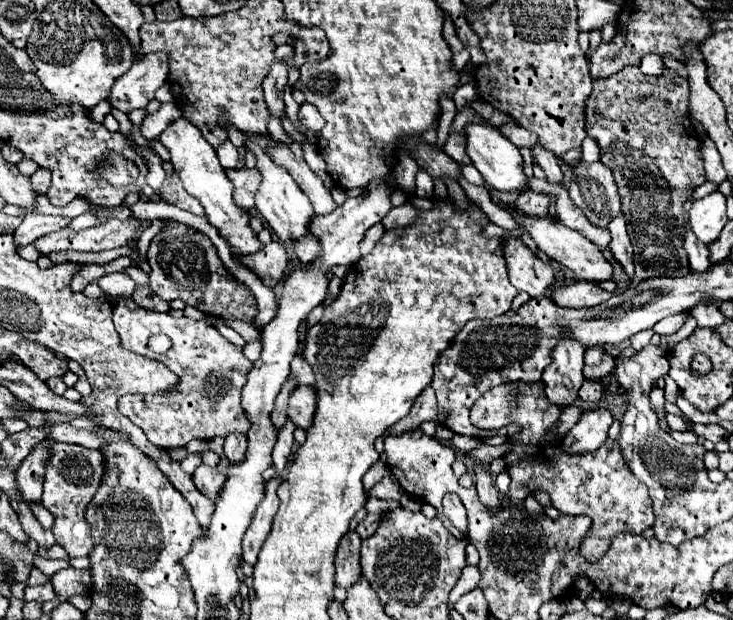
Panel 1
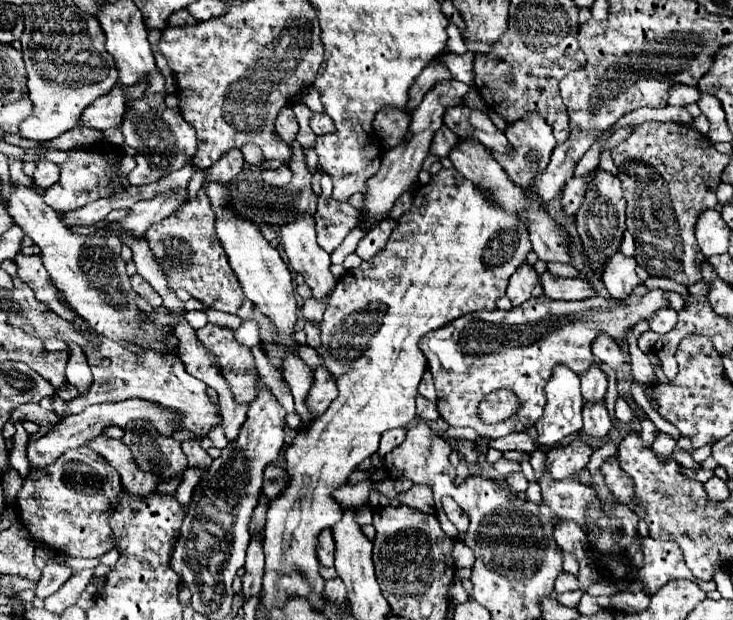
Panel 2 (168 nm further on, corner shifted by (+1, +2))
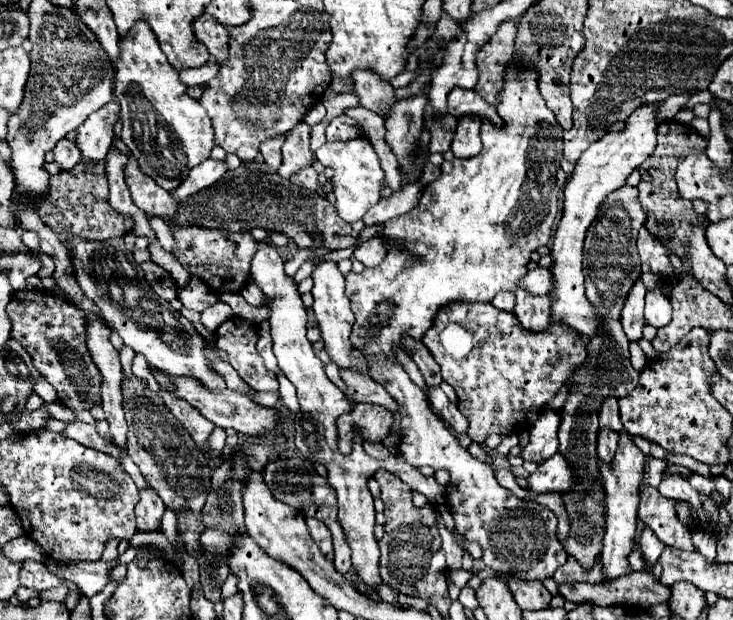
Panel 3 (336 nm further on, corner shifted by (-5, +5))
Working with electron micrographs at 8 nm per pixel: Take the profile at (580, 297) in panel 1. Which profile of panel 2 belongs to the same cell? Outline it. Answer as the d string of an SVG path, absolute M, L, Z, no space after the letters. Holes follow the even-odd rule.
M542 273L540 275L544 295L550 299L562 299L562 301L578 301L592 297L594 291L590 283L582 279L564 279L564 277L554 277L552 273Z

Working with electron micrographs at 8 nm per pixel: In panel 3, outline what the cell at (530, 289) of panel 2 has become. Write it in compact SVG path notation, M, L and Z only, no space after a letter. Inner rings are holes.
M518 288L516 292L516 316L522 322L524 328L536 332L536 330L544 330L544 326L548 326L550 322L550 298L548 296L536 296L530 294L524 288Z

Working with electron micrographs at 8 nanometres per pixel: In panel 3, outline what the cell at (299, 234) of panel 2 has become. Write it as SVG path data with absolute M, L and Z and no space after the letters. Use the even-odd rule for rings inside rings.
M310 256L310 260L314 260L314 314L318 320L318 326L322 330L322 340L326 344L326 352L330 354L330 358L340 366L340 368L356 368L360 372L366 372L364 368L364 358L360 358L360 354L356 354L356 350L352 350L350 346L350 326L352 326L352 310L350 310L350 300L344 294L344 276L338 270L336 262L332 260L324 260L322 256Z

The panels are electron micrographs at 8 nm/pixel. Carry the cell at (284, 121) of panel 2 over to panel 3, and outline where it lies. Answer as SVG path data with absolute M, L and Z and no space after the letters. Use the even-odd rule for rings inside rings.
M298 122L290 132L284 136L282 146L282 166L278 174L282 178L290 178L294 172L312 164L314 154L310 152L310 126L306 122Z

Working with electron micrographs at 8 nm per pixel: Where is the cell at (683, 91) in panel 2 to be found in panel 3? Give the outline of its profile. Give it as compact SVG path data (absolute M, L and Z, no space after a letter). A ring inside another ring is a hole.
M696 90L694 94L690 94L688 98L688 108L694 108L696 104L710 104L712 102L712 94L708 90Z

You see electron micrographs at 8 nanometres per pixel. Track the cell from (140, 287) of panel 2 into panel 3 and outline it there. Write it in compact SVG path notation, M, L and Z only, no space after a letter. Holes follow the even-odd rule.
M148 260L148 262L140 264L140 266L142 266L142 270L144 270L146 282L152 286L152 290L154 290L160 298L164 298L164 300L176 298L176 292L174 292L176 282L172 280L172 276L170 276L164 268L160 268L158 264L154 264L152 260Z

